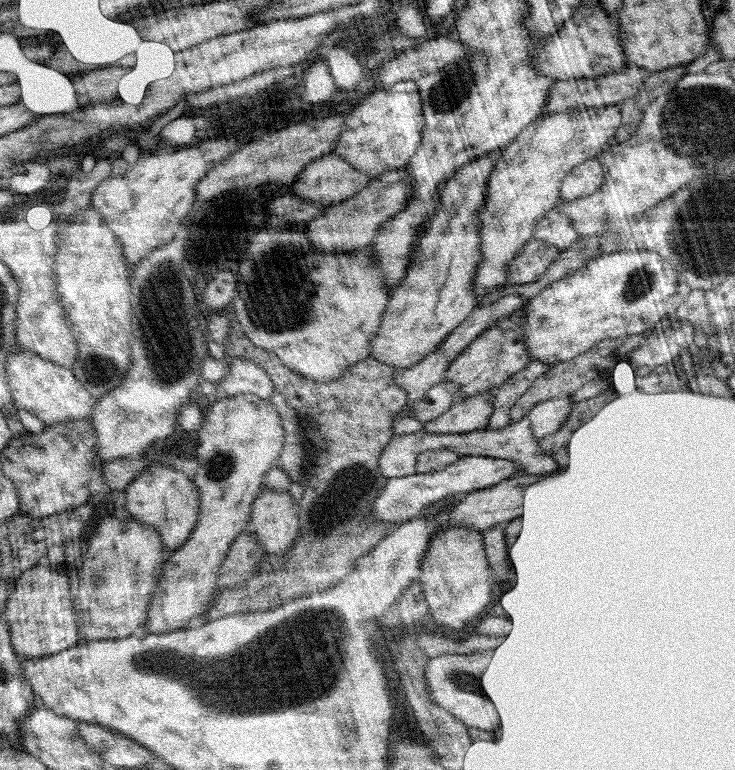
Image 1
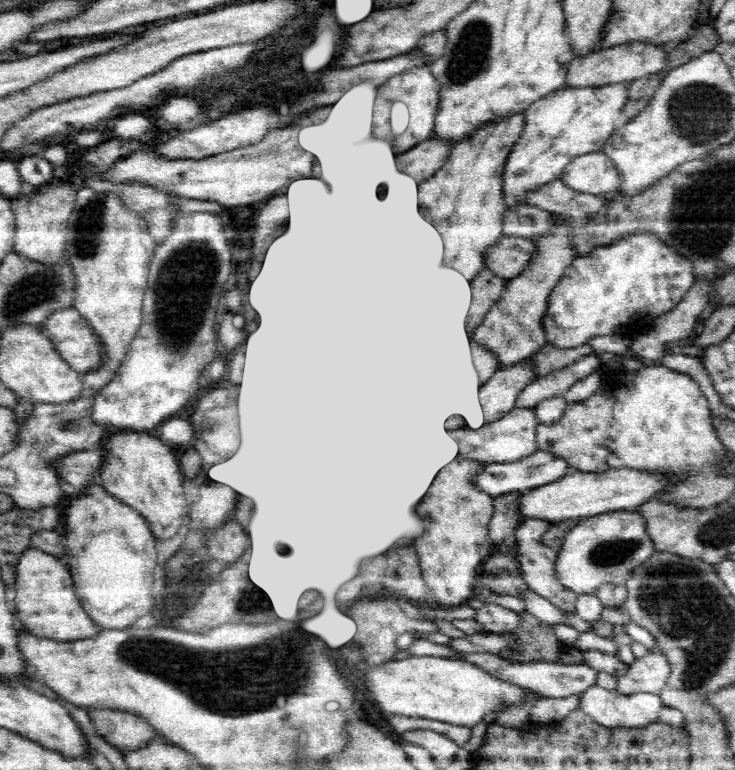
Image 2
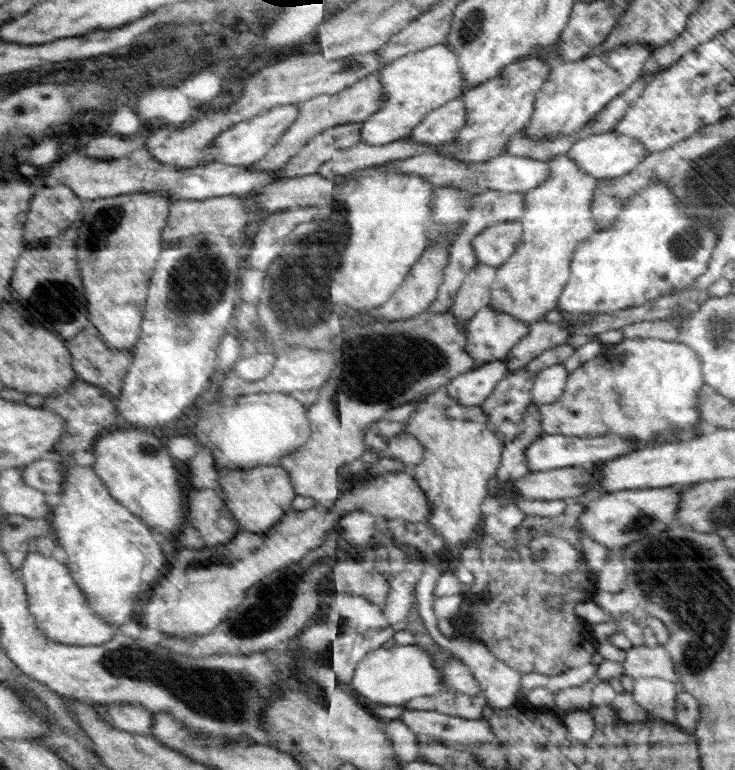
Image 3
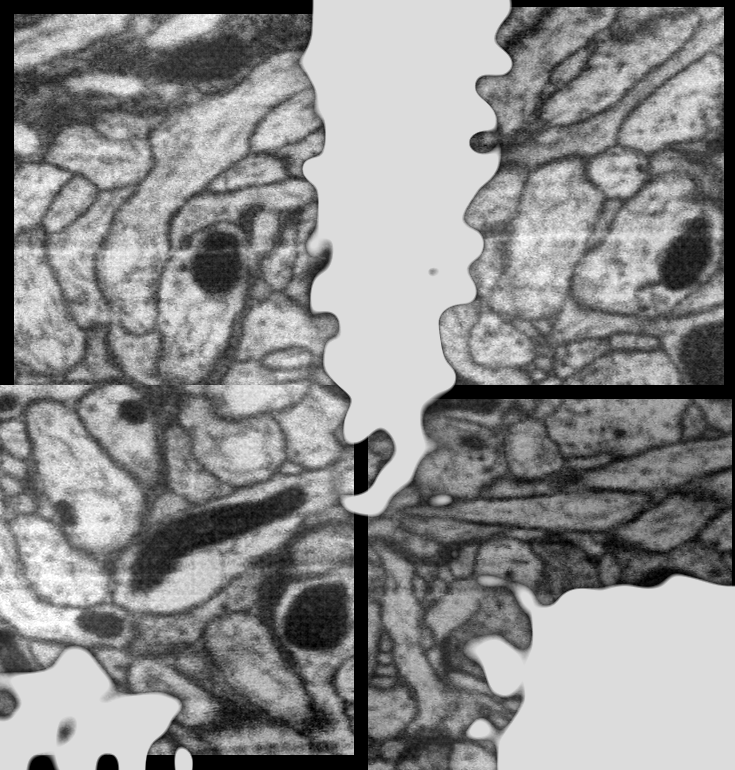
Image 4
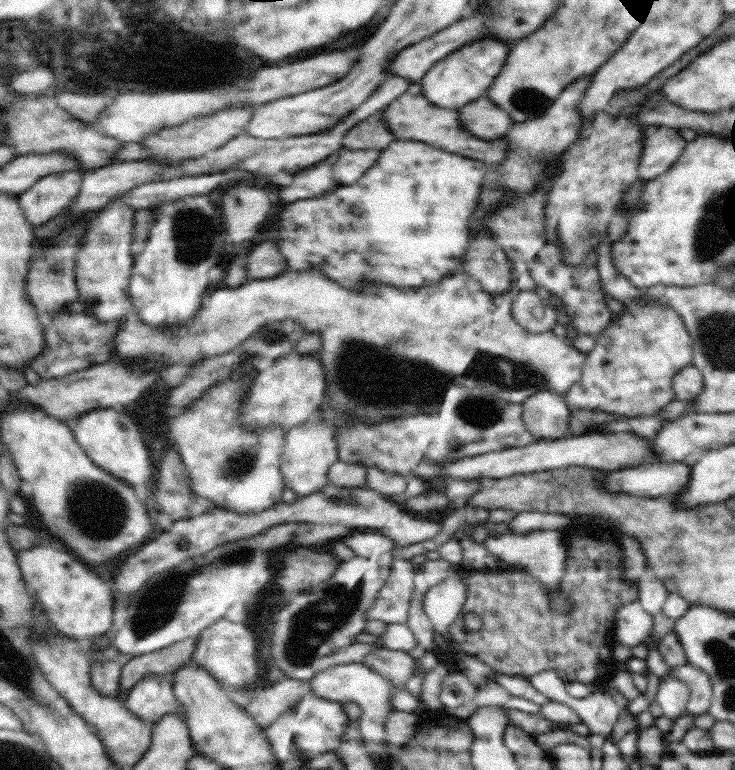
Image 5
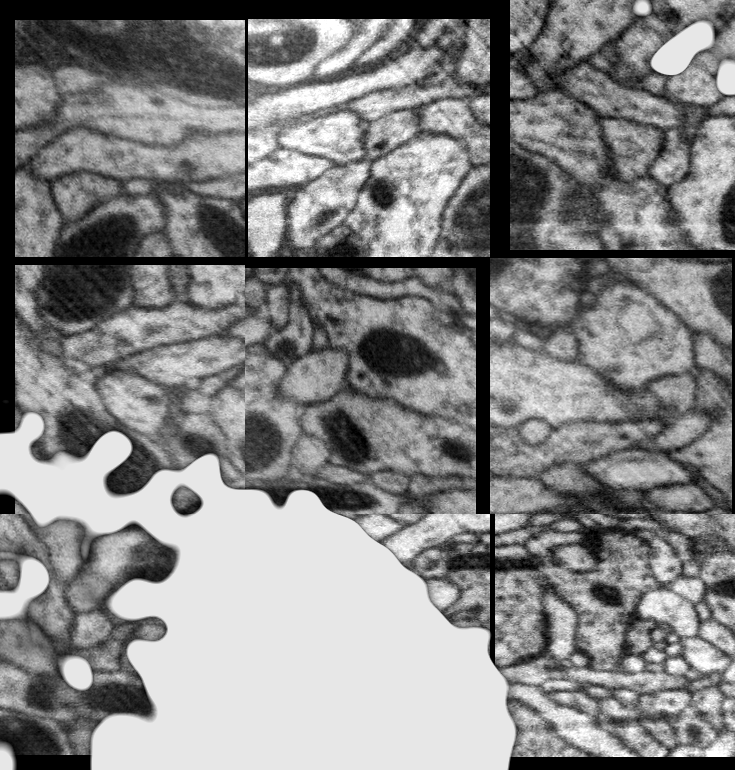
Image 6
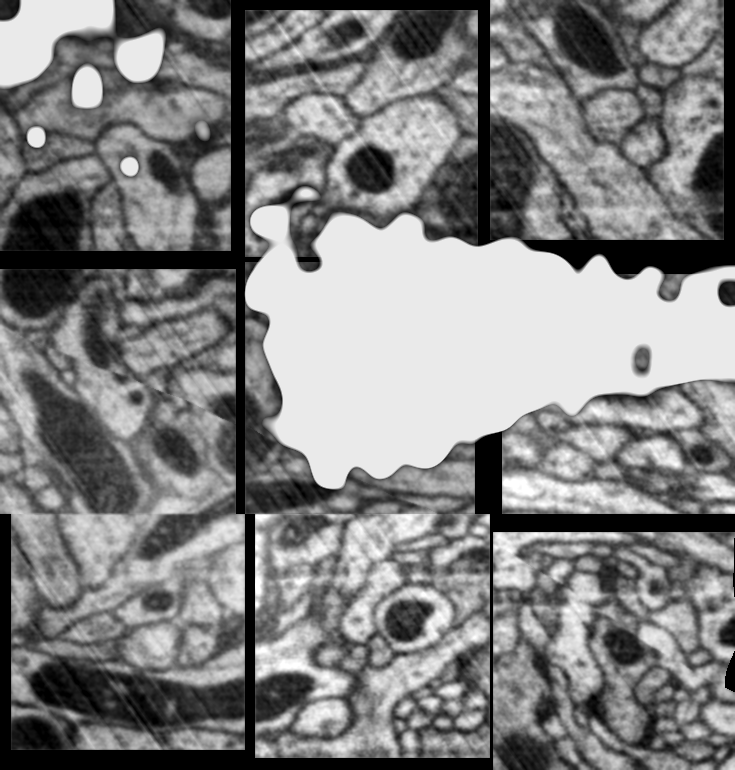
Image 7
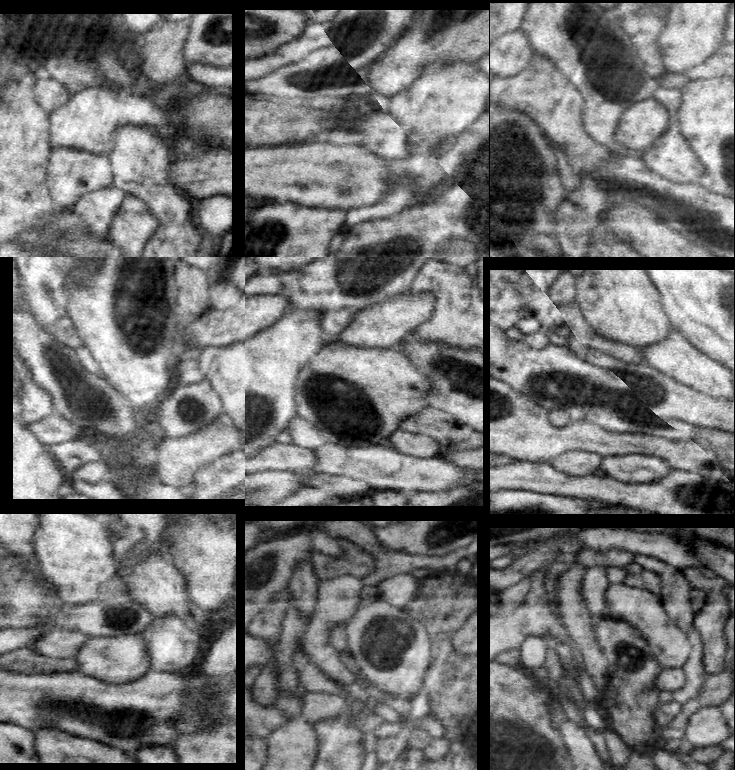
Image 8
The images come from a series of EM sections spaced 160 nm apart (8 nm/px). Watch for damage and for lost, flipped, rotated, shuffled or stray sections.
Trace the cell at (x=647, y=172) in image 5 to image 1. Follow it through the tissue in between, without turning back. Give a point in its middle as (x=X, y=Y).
(x=588, y=178)

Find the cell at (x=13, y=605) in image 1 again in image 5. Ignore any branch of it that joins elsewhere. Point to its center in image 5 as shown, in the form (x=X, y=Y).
(x=80, y=605)

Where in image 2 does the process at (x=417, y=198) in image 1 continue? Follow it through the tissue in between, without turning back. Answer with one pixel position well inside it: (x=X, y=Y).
(x=508, y=49)

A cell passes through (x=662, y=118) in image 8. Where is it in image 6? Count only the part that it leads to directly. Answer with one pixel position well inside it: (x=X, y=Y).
(x=635, y=144)

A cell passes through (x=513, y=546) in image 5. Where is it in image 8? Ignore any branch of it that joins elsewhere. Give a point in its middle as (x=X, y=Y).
(x=670, y=646)

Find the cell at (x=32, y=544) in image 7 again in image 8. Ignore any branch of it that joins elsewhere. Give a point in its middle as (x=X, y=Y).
(x=32, y=483)

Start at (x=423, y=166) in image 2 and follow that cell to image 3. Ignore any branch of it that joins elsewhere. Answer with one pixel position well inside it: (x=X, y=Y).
(x=441, y=126)

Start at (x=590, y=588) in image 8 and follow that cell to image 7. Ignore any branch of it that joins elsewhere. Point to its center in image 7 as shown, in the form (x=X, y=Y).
(x=570, y=650)

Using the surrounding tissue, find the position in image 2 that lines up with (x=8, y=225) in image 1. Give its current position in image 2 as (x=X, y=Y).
(x=23, y=232)

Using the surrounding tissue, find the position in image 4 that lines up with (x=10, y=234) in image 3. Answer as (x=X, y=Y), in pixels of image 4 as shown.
(x=23, y=231)

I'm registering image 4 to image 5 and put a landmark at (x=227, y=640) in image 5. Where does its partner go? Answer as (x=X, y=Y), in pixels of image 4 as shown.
(x=230, y=616)

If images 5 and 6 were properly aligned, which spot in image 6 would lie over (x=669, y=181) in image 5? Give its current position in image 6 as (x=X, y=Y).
(x=674, y=191)

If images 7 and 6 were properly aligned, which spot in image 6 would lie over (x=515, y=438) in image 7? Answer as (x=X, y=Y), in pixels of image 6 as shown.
(x=508, y=442)

